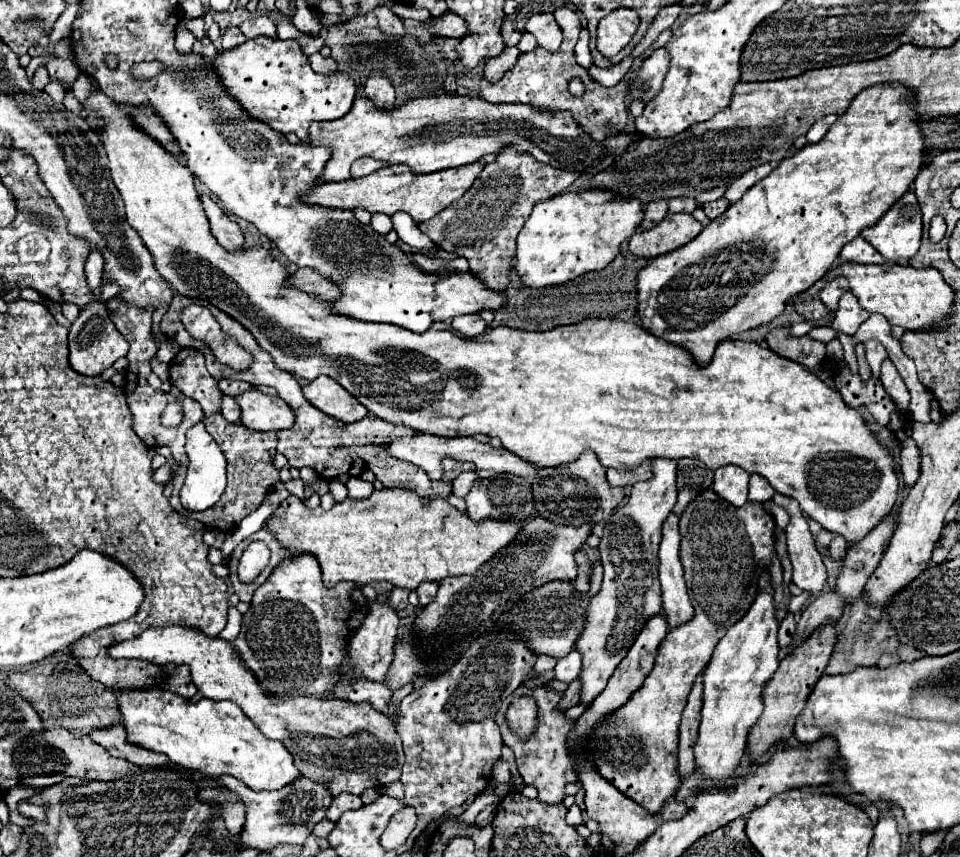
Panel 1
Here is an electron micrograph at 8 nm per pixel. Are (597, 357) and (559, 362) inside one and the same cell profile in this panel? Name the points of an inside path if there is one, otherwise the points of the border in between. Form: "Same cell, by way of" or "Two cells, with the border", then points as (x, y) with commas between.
Same cell, by way of (578, 359)

